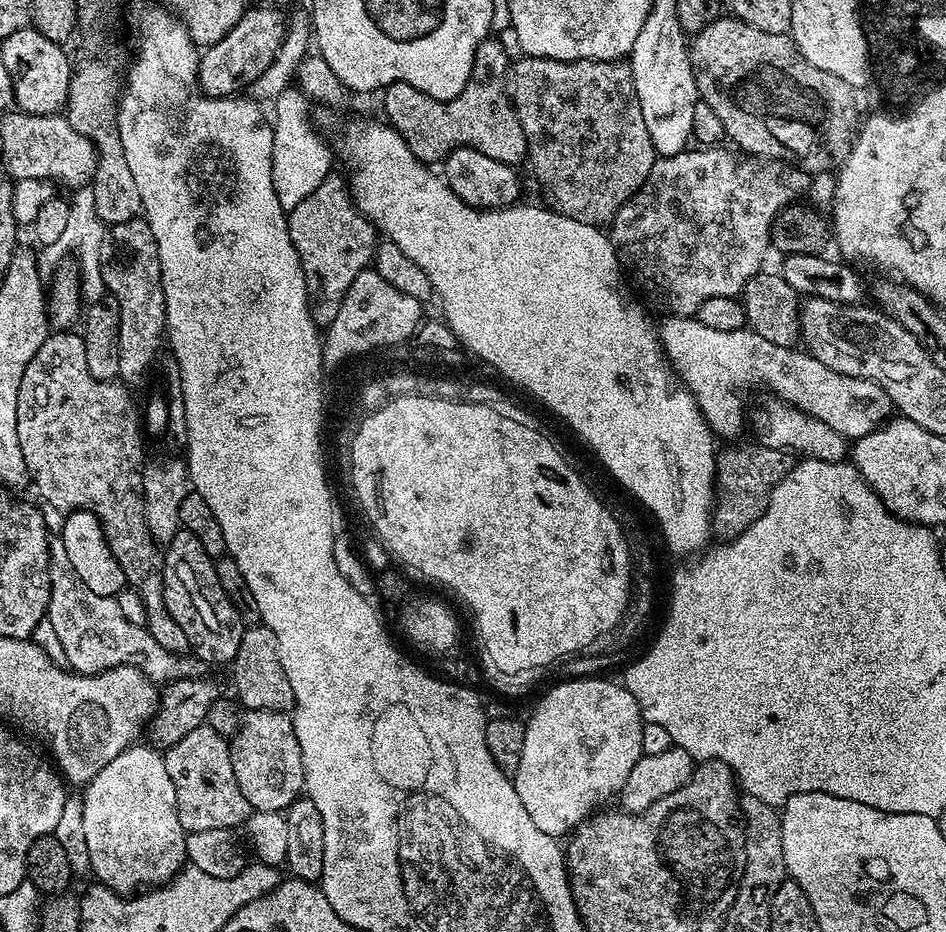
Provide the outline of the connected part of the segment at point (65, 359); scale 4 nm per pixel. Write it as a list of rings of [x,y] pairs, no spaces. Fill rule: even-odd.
[[[56,332],[50,334],[45,338],[45,341],[42,342],[41,348],[38,350],[36,354],[33,356],[33,360],[26,366],[25,373],[22,376],[22,382],[18,389],[18,441],[21,442],[22,448],[22,458],[26,462],[26,470],[29,471],[31,476],[31,487],[34,489],[37,488],[40,491],[40,496],[45,500],[46,503],[49,504],[52,508],[57,508],[60,511],[60,514],[67,514],[70,512],[93,512],[94,515],[98,518],[98,522],[104,528],[104,537],[106,538],[106,542],[110,546],[110,550],[114,554],[114,558],[118,558],[118,566],[122,566],[122,570],[124,571],[124,578],[127,584],[127,587],[133,588],[142,598],[143,604],[146,606],[146,622],[144,623],[144,627],[148,629],[148,633],[154,638],[154,642],[158,642],[158,646],[162,646],[162,650],[170,650],[171,652],[175,652],[177,654],[184,654],[189,651],[188,647],[188,639],[186,638],[186,633],[182,631],[182,626],[178,626],[178,622],[174,622],[174,618],[170,618],[170,610],[166,610],[166,598],[164,597],[164,558],[161,552],[161,549],[158,547],[155,540],[152,539],[152,535],[150,534],[150,530],[148,529],[148,523],[146,522],[146,514],[144,513],[144,465],[146,463],[146,455],[144,456],[144,440],[146,441],[146,432],[142,427],[142,412],[138,407],[136,408],[136,404],[132,401],[132,396],[127,387],[123,383],[117,382],[116,380],[108,380],[108,381],[96,381],[94,377],[91,376],[90,370],[87,369],[86,366],[86,346],[84,344],[83,335],[76,334],[76,336],[66,336],[70,334],[63,334],[60,332]]]

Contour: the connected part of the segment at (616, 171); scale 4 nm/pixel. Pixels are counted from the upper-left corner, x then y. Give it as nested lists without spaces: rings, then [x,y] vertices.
[[[521,55],[519,59],[520,61],[517,64],[515,61],[510,68],[510,99],[518,122],[522,122],[522,130],[526,134],[527,163],[529,165],[532,163],[532,172],[536,175],[545,198],[548,199],[547,207],[553,212],[560,213],[561,216],[574,218],[583,224],[611,225],[618,210],[622,210],[625,202],[646,182],[654,159],[650,134],[646,131],[646,122],[642,122],[642,110],[638,106],[638,94],[634,90],[631,67],[624,60],[551,60],[526,55]]]

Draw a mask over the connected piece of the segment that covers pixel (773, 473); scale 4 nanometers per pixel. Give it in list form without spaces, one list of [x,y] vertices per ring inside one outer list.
[[[757,442],[721,447],[716,453],[712,532],[720,535],[721,541],[727,542],[758,522],[758,518],[766,510],[770,494],[797,463],[797,457],[791,451],[770,449]]]

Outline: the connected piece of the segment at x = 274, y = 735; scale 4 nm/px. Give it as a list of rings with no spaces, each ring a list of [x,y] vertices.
[[[268,708],[245,711],[237,732],[230,737],[230,762],[234,762],[234,778],[238,778],[238,787],[246,802],[250,802],[253,812],[283,813],[294,801],[301,799],[304,792],[302,750],[298,746],[298,734],[294,734],[294,722],[288,712],[271,712]]]

